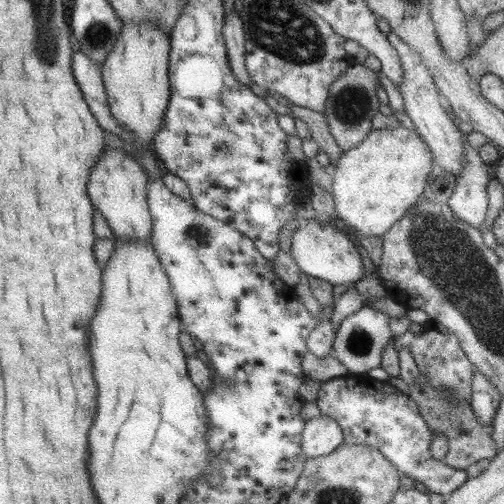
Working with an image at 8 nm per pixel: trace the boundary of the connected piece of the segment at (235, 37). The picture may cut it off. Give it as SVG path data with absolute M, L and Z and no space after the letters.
M234 9L230 13L225 13L224 28L222 29L224 41L226 44L230 68L234 76L245 86L252 84L252 77L249 76L246 68L246 35L244 32L244 23L241 15Z

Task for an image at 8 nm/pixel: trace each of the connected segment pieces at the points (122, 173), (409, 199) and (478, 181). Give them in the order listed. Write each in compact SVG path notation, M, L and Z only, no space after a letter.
M108 149L91 168L87 191L92 204L106 218L110 230L119 242L147 242L151 240L153 224L147 199L149 175L142 163L118 149Z
M402 125L372 130L356 148L338 159L333 174L338 224L369 237L383 236L424 197L433 165L432 151L414 130Z
M463 134L465 167L458 176L452 196L446 203L460 220L474 228L480 228L488 212L486 187L490 178L487 164L478 155L478 150L468 145L466 138L467 135Z

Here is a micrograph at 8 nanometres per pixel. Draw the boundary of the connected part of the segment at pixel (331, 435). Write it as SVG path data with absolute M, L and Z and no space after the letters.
M321 415L306 421L301 438L302 454L307 459L326 457L344 442L340 425L333 418Z

